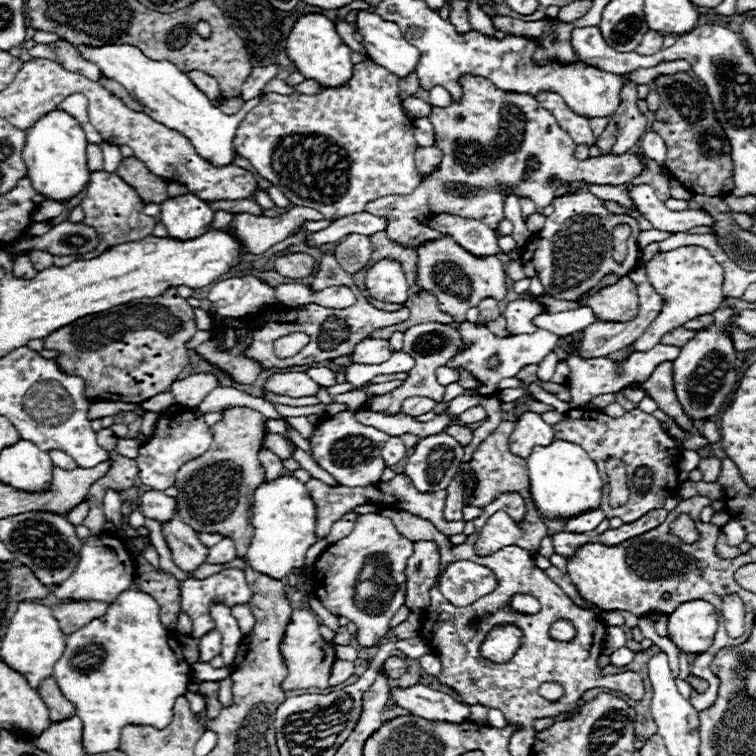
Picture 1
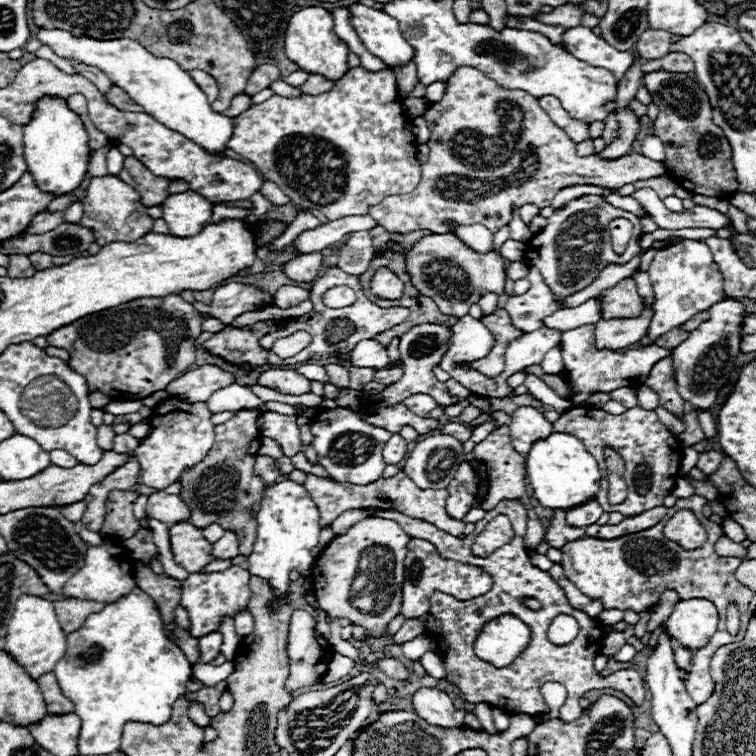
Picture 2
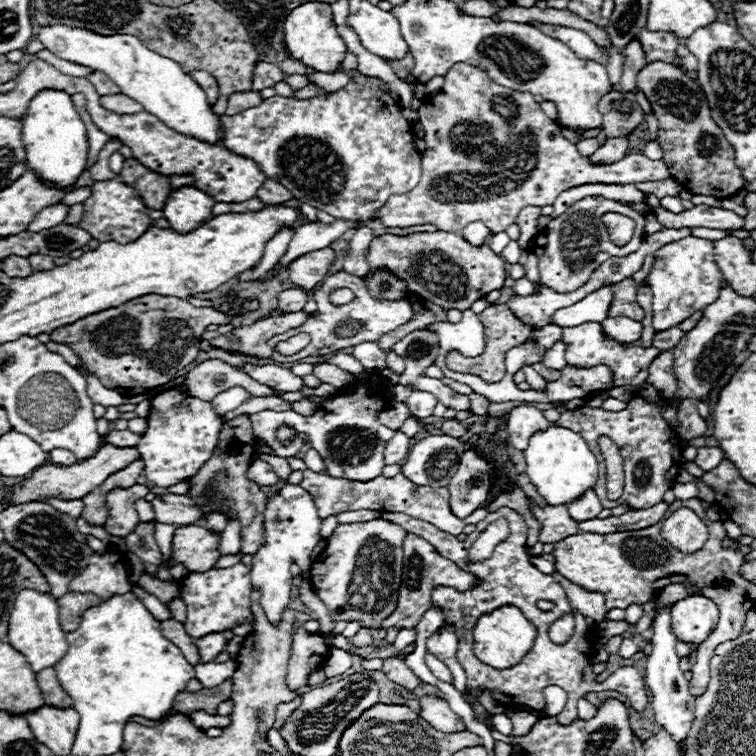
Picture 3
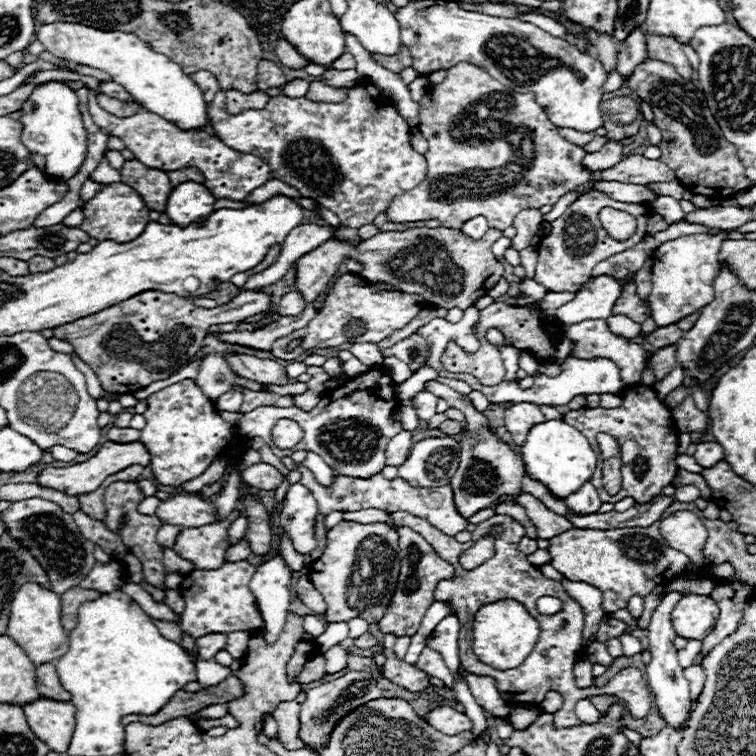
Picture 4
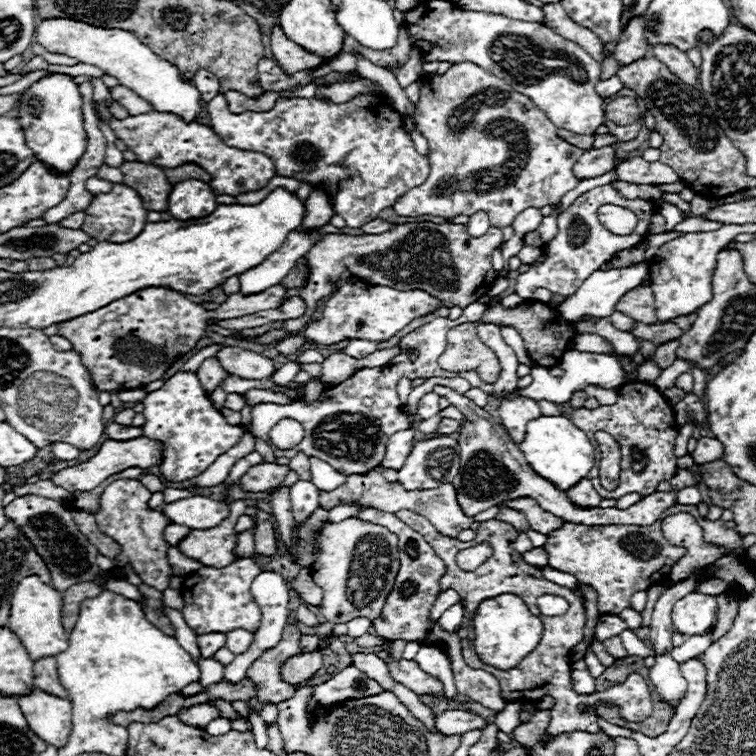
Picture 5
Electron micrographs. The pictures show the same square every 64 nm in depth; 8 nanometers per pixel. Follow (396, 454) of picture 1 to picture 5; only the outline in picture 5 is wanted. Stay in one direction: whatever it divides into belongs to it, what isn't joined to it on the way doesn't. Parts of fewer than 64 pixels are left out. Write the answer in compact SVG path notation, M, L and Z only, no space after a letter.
M414 428L400 430L400 432L392 434L388 444L386 444L386 456L380 464L380 468L400 470L404 466L404 460L408 458L408 454L412 450L412 446L414 446Z

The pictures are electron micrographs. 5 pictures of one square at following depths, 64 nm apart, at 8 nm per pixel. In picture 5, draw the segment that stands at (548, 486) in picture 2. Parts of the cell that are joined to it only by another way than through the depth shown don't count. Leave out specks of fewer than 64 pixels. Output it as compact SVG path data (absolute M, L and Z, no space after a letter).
M540 416L532 422L528 422L526 438L520 442L520 450L526 458L526 462L530 464L530 468L544 480L552 482L562 492L570 490L574 484L578 484L582 478L586 478L596 460L594 448L590 444L588 436L584 436L584 432L580 432L564 416Z

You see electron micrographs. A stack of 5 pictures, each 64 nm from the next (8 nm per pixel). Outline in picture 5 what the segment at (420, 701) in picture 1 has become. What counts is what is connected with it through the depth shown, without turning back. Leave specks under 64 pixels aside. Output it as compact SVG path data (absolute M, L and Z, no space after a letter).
M444 710L434 716L434 724L438 732L452 736L452 734L466 734L474 728L484 728L488 722L482 716L466 710Z

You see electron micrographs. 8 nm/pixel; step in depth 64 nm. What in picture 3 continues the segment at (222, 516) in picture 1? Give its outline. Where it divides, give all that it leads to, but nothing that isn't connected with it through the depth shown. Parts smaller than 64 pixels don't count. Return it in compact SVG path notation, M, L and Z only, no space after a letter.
M242 414L234 420L224 422L224 428L220 430L220 440L216 444L212 458L194 476L186 480L190 486L188 496L196 500L196 506L204 514L212 514L214 510L224 510L230 520L240 520L244 554L256 554L260 544L264 542L262 518L264 518L266 494L262 492L262 486L258 486L254 480L246 476L248 466L252 464L252 458L256 454L256 444L258 444L258 438L252 432L248 414Z

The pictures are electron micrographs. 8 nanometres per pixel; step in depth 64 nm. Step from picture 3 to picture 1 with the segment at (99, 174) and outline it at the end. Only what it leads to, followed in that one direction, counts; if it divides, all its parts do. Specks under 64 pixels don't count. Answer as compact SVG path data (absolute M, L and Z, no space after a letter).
M88 144L86 152L88 152L88 168L90 168L90 172L94 172L94 170L104 170L104 168L102 168L102 150L100 150L100 146Z

